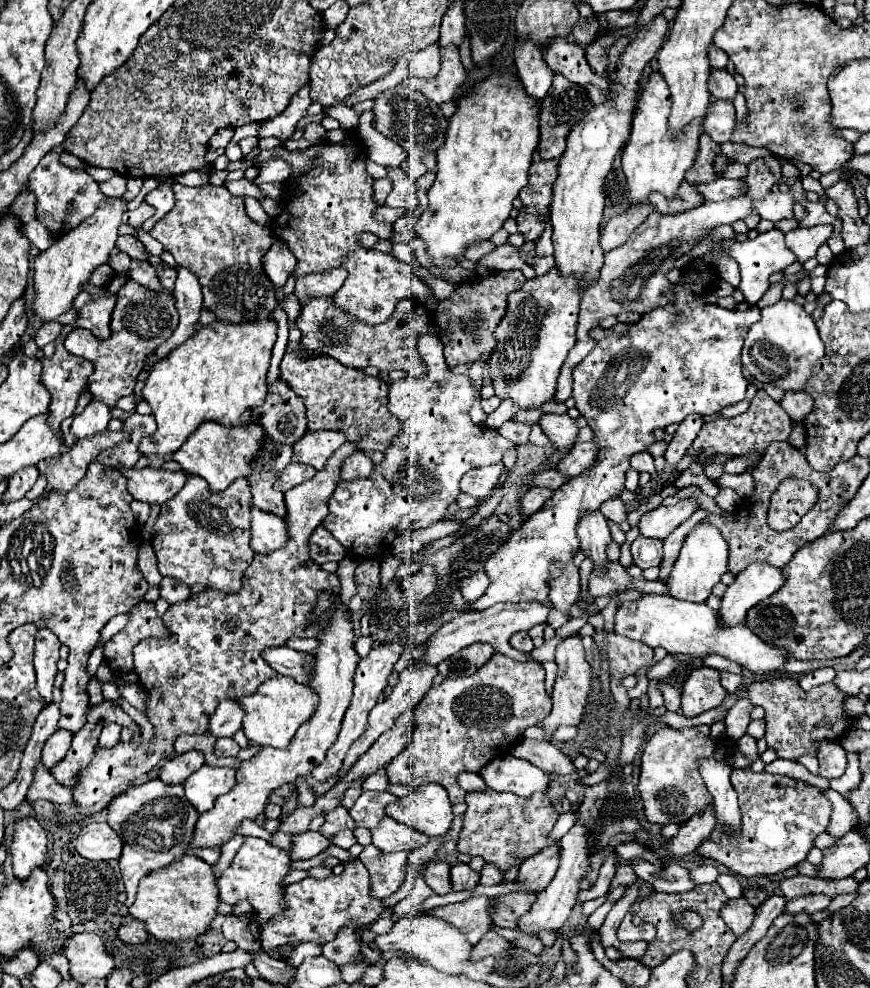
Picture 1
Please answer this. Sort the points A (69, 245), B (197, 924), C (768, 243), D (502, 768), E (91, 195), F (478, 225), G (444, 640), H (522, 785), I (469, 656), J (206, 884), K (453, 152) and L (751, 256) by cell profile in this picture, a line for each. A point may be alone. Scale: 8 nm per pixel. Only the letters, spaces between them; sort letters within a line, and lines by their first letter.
A
B J
C L
D H
E
F K
G
I

